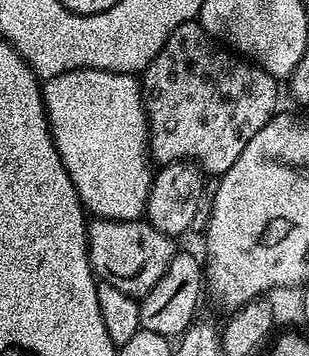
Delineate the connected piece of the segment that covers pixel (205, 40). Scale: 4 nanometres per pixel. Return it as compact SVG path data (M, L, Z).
M197 22L173 31L139 79L149 120L150 157L161 166L192 162L213 178L235 166L243 146L278 111L275 77L226 50Z

